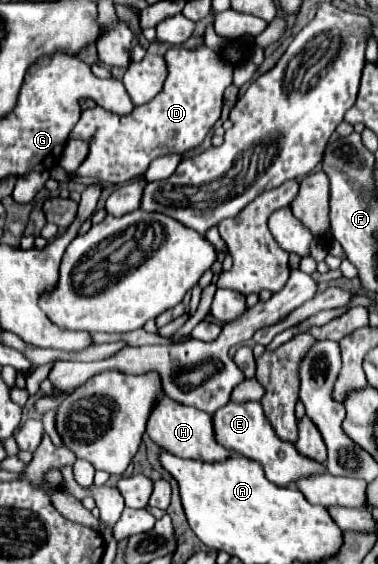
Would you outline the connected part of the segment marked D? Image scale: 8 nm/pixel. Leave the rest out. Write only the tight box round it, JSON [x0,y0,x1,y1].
[50,47,232,185]

